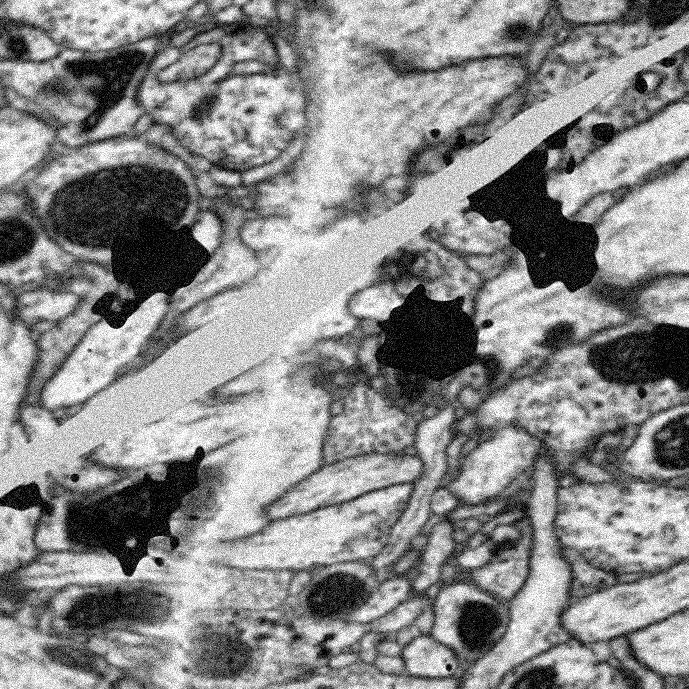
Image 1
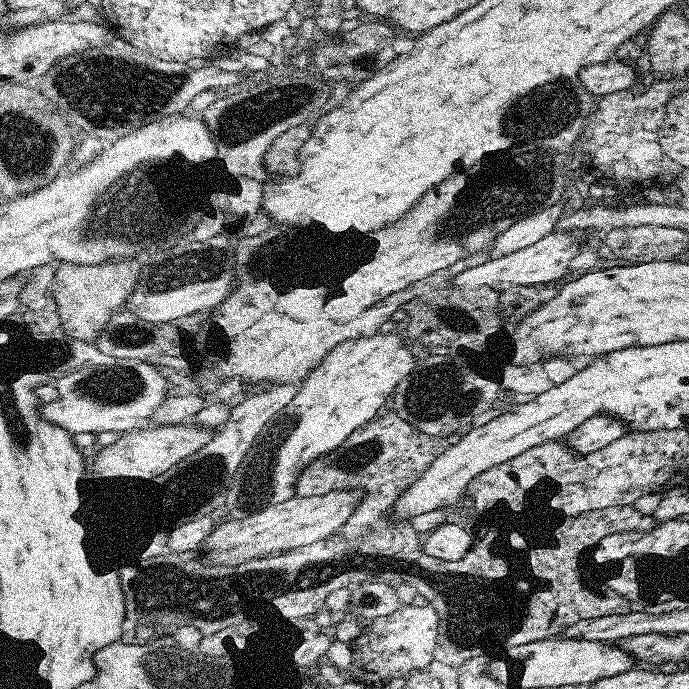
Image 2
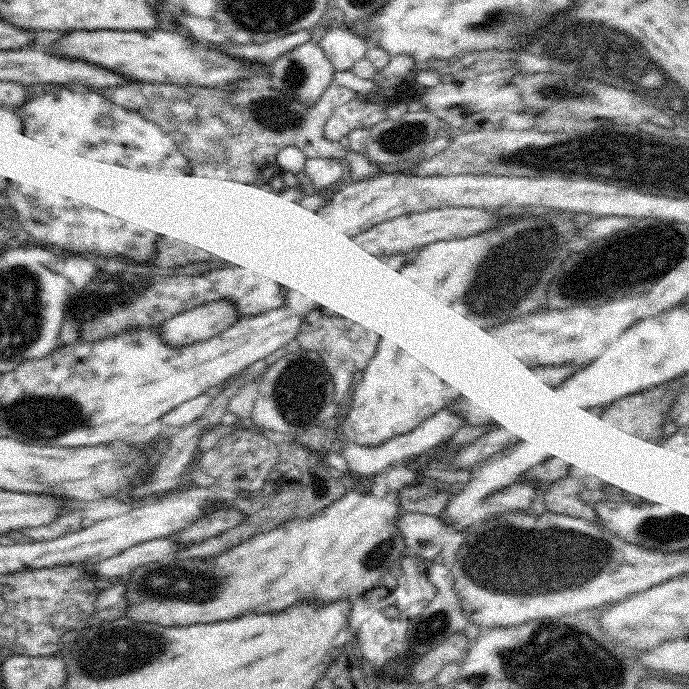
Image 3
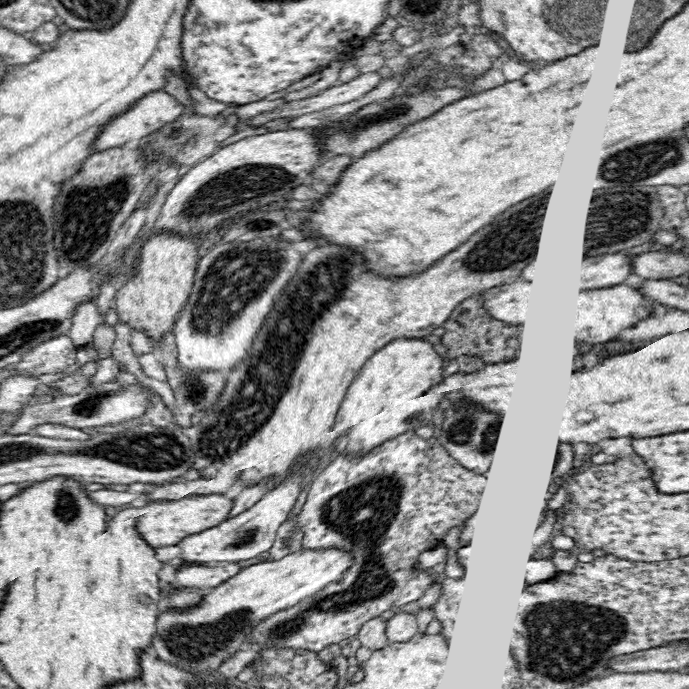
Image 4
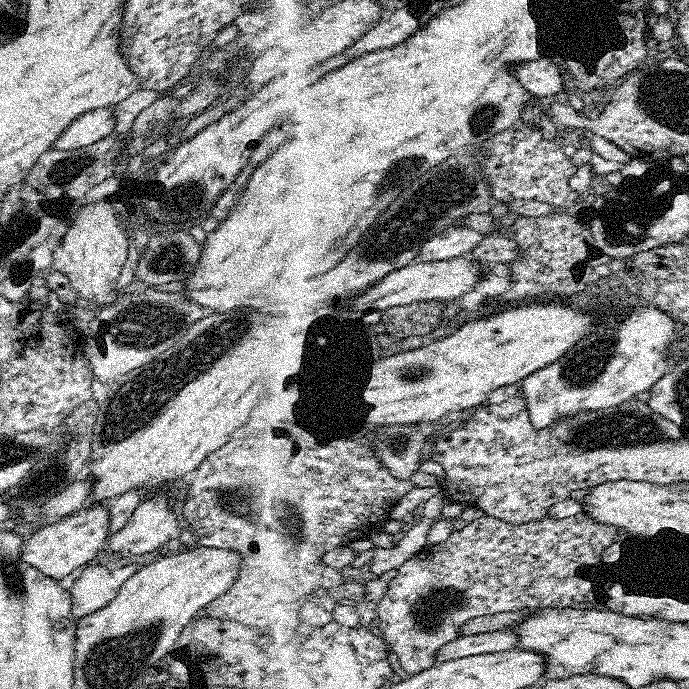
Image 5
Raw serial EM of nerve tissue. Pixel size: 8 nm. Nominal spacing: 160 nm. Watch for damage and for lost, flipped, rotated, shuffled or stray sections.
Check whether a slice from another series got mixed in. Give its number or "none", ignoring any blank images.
none

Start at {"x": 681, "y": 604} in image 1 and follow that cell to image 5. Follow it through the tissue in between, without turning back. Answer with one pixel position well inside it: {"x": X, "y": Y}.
{"x": 484, "y": 676}

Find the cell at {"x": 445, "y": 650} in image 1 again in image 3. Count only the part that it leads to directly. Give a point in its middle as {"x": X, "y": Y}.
{"x": 341, "y": 49}

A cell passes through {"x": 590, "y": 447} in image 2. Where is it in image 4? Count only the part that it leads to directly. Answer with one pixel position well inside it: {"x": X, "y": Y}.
{"x": 679, "y": 473}

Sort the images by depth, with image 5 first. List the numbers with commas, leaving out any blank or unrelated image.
5, 4, 2, 3, 1

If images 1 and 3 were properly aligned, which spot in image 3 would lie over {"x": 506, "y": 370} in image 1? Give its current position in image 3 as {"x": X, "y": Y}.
{"x": 201, "y": 392}

